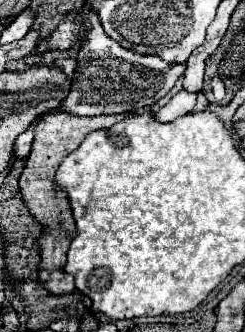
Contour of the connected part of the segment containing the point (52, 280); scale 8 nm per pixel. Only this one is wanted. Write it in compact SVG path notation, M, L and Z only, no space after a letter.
M50 112L46 114L36 130L34 130L34 142L32 142L32 152L26 160L26 166L22 170L20 176L20 194L28 206L28 210L32 212L32 216L42 224L44 232L40 236L40 248L42 248L42 266L40 268L40 282L52 292L52 294L64 294L64 292L72 292L74 290L74 276L66 274L62 270L62 266L66 264L66 252L70 242L76 236L76 224L72 218L72 210L70 210L70 200L66 196L64 190L54 190L56 188L56 170L62 164L62 160L76 150L82 140L96 130L108 130L112 128L116 122L122 122L128 114L118 114L118 116L76 116L76 114L68 114L68 112Z

